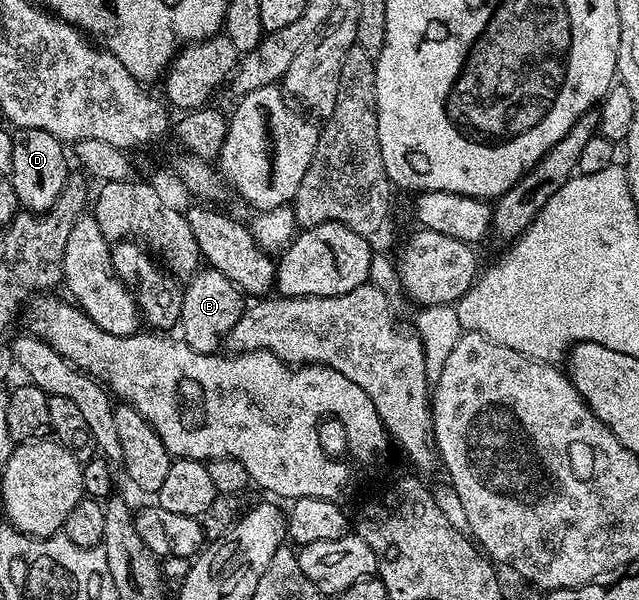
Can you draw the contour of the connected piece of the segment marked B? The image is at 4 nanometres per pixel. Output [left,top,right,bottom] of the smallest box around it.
[178,267,245,353]

